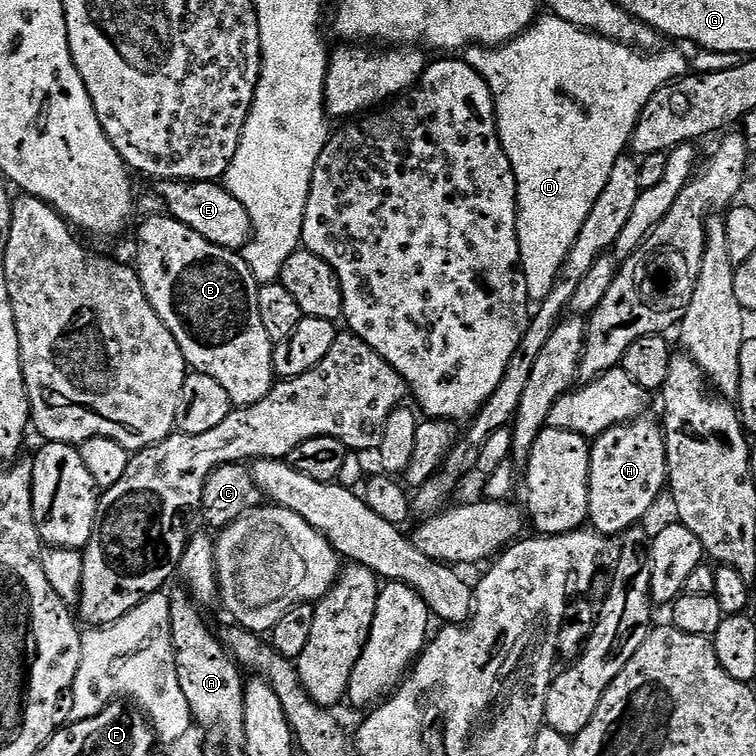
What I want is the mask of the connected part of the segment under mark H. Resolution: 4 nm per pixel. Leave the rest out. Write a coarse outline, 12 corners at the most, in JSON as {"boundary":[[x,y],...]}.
{"boundary":[[641,418],[591,441],[588,520],[619,537],[668,483],[664,430]]}

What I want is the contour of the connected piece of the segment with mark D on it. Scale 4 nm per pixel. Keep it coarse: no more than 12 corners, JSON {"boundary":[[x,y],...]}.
{"boundary":[[544,14],[462,58],[550,294],[646,103],[689,73]]}

